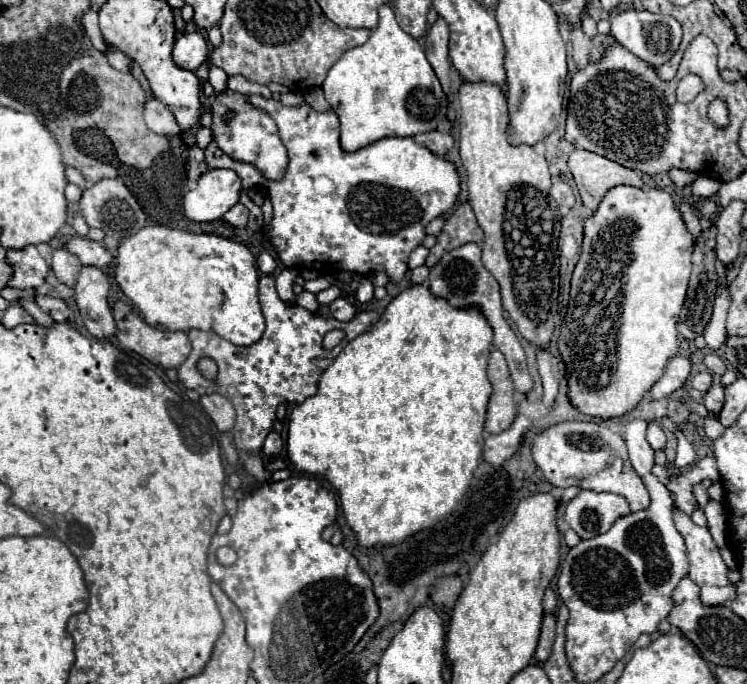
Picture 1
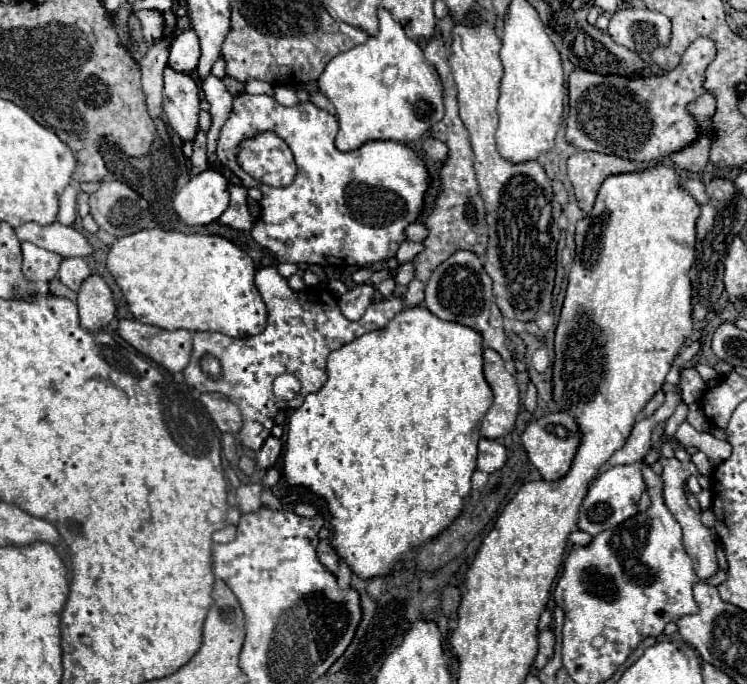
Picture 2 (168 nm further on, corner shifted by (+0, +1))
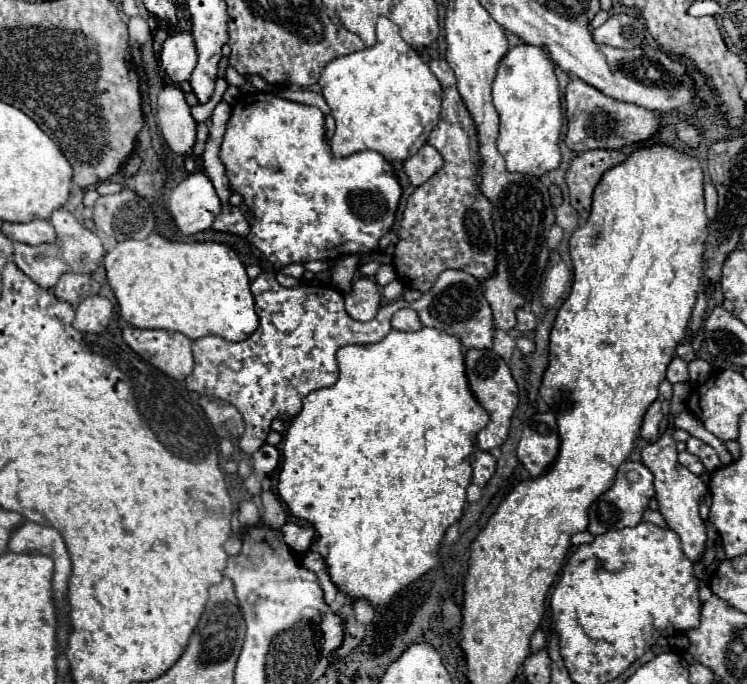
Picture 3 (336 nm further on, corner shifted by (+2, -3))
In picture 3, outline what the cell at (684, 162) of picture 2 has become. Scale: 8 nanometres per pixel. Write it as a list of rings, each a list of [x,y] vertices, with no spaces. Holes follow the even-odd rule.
[[[684,121],[676,127],[676,133],[678,133],[678,139],[686,145],[692,145],[696,147],[700,143],[700,129],[696,125],[692,125],[690,121]]]

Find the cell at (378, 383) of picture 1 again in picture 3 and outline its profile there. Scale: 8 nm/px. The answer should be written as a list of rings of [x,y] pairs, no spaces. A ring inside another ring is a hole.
[[[422,327],[414,333],[404,331],[390,331],[380,343],[374,345],[346,345],[338,351],[338,367],[340,377],[332,387],[312,391],[304,399],[304,407],[298,413],[298,417],[292,419],[286,437],[284,437],[284,459],[282,469],[278,475],[278,495],[288,505],[288,511],[308,521],[316,531],[316,541],[310,545],[312,551],[320,553],[324,557],[324,563],[328,567],[328,575],[332,583],[344,591],[352,601],[368,601],[372,607],[386,605],[400,589],[404,589],[408,583],[422,577],[426,571],[430,571],[440,561],[440,543],[446,533],[446,529],[456,523],[462,517],[462,509],[466,503],[466,487],[470,485],[472,467],[470,467],[470,453],[476,443],[476,435],[482,427],[488,425],[490,417],[488,413],[474,401],[474,395],[470,393],[470,387],[466,385],[464,365],[462,365],[462,345],[458,345],[456,337],[450,337],[448,333],[442,333],[438,329]]]

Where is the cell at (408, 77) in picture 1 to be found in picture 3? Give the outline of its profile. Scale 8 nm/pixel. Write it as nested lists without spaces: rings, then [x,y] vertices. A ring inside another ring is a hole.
[[[380,17],[376,25],[376,35],[378,41],[374,47],[344,57],[336,57],[324,67],[320,75],[318,85],[322,87],[322,95],[336,119],[336,131],[330,141],[330,147],[334,157],[344,157],[344,155],[372,149],[384,155],[388,163],[406,161],[408,157],[418,153],[418,149],[428,141],[430,131],[438,125],[442,87],[434,77],[434,73],[430,71],[430,67],[424,63],[424,59],[400,37],[396,23],[392,23],[388,17]]]

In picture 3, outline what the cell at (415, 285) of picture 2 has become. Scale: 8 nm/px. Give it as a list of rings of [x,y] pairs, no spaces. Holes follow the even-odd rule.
[[[400,309],[392,317],[392,329],[418,331],[420,327],[422,327],[422,323],[418,321],[418,315],[414,313],[414,309]]]

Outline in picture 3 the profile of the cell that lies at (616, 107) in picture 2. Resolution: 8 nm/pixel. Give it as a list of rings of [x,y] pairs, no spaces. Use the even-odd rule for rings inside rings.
[[[572,79],[568,83],[564,99],[566,99],[566,117],[568,117],[566,145],[576,153],[590,149],[622,149],[626,145],[652,137],[660,129],[660,113],[606,97],[604,93],[600,93],[598,89],[590,87],[580,79]]]

